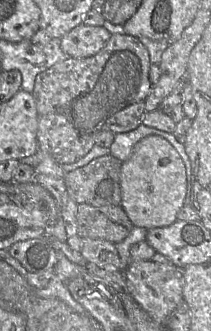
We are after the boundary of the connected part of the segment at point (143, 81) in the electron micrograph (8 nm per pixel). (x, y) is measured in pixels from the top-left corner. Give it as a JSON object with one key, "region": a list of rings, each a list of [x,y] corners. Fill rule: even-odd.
{"region":[[[113,33],[96,55],[86,58],[68,57],[39,73],[35,78],[32,93],[38,113],[39,150],[52,154],[55,150],[67,149],[75,152],[79,158],[85,156],[93,148],[96,137],[113,115],[146,99],[152,88],[149,80],[150,65],[149,52],[138,37]]]}

